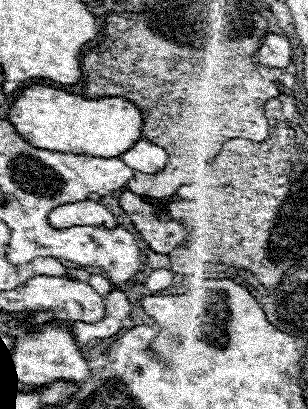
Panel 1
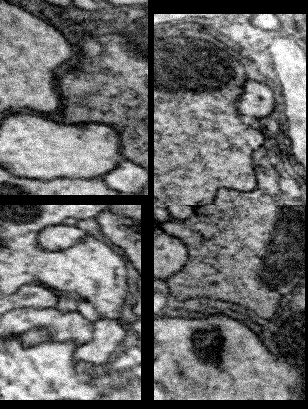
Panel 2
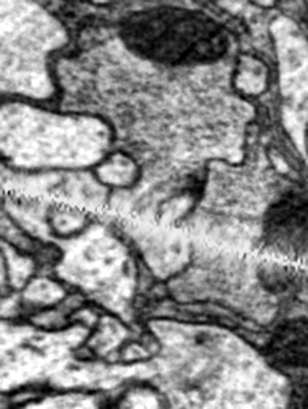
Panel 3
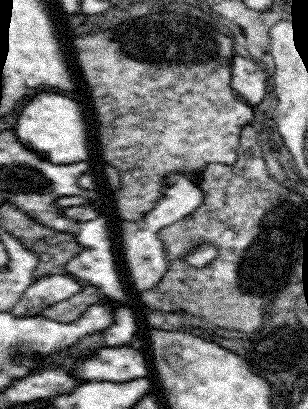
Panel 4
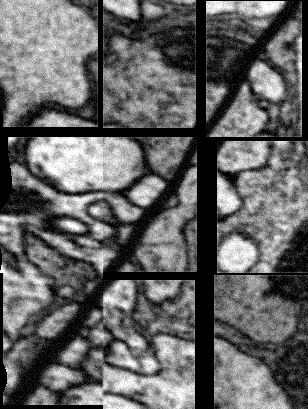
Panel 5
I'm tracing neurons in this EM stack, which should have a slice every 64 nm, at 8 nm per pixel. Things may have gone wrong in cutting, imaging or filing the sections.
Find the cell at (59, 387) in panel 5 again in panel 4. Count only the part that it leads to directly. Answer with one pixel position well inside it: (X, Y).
(56, 382)

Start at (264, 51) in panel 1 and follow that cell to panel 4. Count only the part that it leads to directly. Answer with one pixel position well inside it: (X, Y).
(249, 80)

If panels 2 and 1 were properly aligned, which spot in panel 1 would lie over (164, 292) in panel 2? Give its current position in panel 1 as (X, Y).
(171, 272)

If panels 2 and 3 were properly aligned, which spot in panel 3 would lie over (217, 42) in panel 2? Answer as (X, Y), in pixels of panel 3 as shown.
(214, 16)

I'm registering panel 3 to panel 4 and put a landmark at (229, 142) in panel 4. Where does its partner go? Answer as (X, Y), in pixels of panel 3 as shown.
(233, 137)

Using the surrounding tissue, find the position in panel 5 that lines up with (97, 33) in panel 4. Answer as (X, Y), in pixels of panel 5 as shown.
(144, 37)

